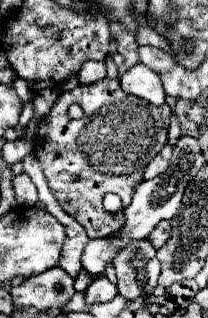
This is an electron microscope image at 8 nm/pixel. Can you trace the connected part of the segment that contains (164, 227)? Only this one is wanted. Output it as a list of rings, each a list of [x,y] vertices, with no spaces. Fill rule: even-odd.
[[[161,220],[159,226],[151,232],[149,240],[151,240],[151,244],[153,244],[155,248],[161,248],[161,246],[167,242],[169,234],[171,234],[171,224],[169,224],[169,220]]]

